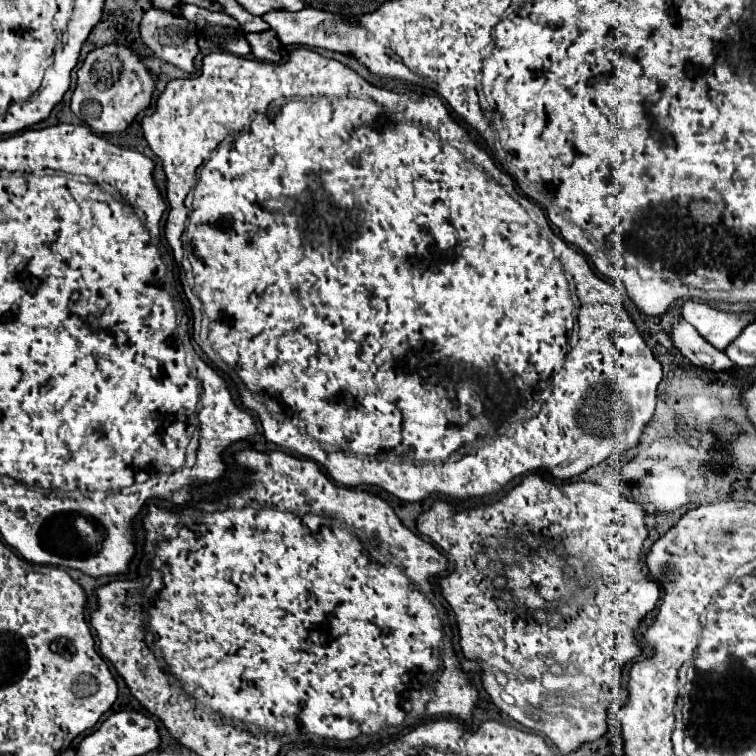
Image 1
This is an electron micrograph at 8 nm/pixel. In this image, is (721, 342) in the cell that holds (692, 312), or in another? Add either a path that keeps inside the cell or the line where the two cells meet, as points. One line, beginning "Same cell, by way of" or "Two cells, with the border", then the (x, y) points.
Same cell, by way of (698, 322), (724, 335)

